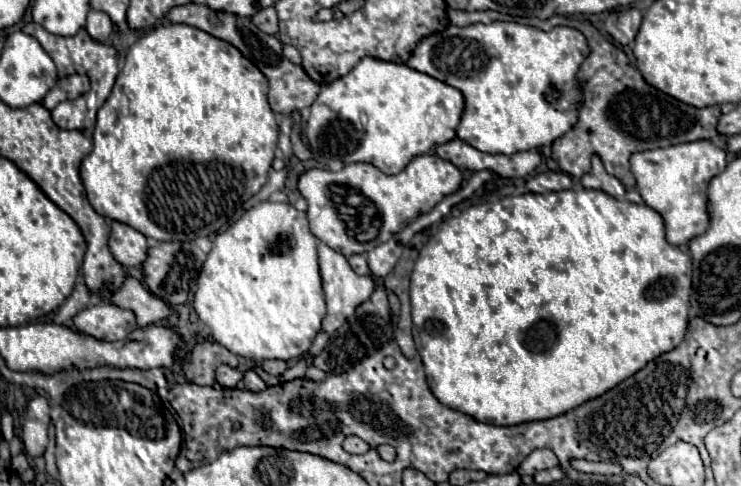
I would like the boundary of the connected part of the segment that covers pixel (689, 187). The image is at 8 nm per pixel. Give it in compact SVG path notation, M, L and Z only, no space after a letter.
M707 139L679 143L665 149L641 151L631 157L631 171L637 179L637 191L641 193L643 201L663 217L667 241L671 245L687 243L707 231L707 187L709 181L725 169L725 165L725 151Z

